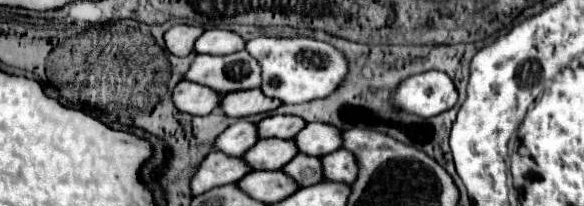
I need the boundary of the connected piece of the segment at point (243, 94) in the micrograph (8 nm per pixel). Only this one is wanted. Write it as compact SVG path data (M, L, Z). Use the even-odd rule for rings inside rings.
M259 88L225 94L223 100L221 100L221 108L225 110L225 114L233 116L233 118L243 118L243 116L251 116L251 114L271 112L271 110L277 110L279 106L281 106L279 100L265 96Z

